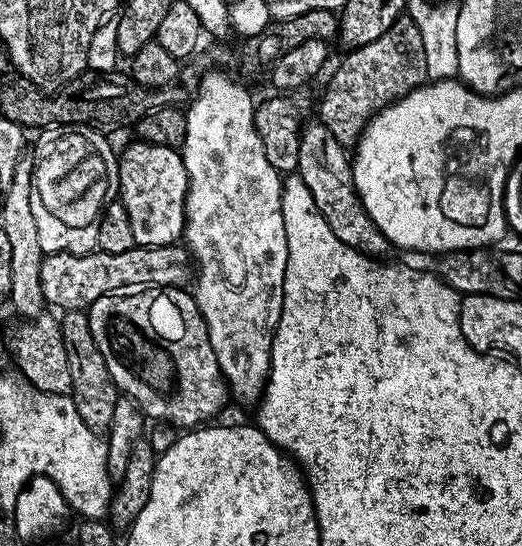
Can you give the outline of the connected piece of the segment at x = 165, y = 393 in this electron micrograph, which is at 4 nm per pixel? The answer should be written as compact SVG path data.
M149 287L134 293L103 295L91 303L87 316L93 341L97 341L101 357L105 357L105 369L109 369L109 377L113 377L115 388L120 396L133 400L148 420L160 419L163 422L160 424L172 428L194 429L210 424L214 420L211 418L229 403L227 382L221 373L221 365L217 365L213 345L209 345L207 326L190 290L182 287Z

